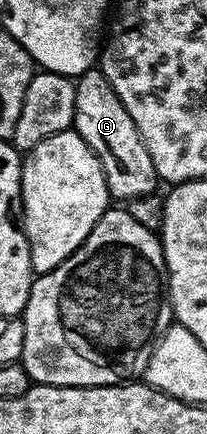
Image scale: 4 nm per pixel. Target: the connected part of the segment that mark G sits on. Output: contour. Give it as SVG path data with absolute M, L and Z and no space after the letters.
M92 67L83 76L77 77L74 89L76 110L73 131L78 132L98 155L111 197L118 202L129 202L141 196L155 195L157 188L154 187L160 184L156 166L152 166L152 157L136 130L136 122L132 122L132 114L124 110L124 102L120 102L116 90L112 90L112 82L108 82L101 70Z

